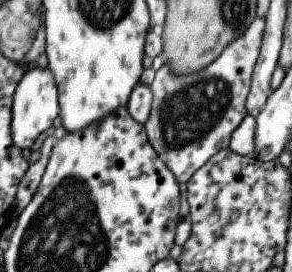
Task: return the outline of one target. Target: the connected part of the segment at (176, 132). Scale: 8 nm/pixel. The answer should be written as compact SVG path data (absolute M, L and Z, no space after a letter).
M254 18L248 29L204 69L179 76L168 62L162 65L149 85L153 93L151 112L144 124L148 141L159 158L175 175L181 197L175 244L182 247L190 237L191 213L187 202L187 183L215 153L229 147L232 132L249 113L245 101L251 88L251 77L258 61L265 18Z

